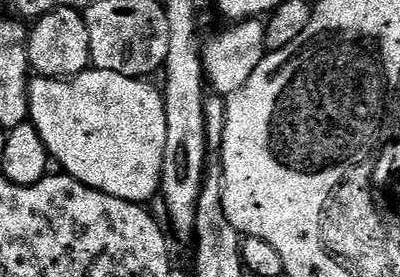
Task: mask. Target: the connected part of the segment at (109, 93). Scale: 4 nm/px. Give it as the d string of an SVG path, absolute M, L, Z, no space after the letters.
M92 67L90 70L73 76L70 78L52 78L50 76L39 76L32 79L29 84L29 113L30 123L34 124L37 134L41 134L41 142L45 142L48 157L52 161L55 160L60 164L62 171L66 175L72 176L77 182L81 182L90 188L101 190L105 194L109 194L113 198L121 198L128 200L134 204L146 205L147 200L151 200L160 195L161 185L163 183L163 159L165 158L165 138L167 137L167 119L165 118L165 102L163 101L162 91L158 87L155 88L143 78L126 76L125 74L113 74L113 70L101 70Z

